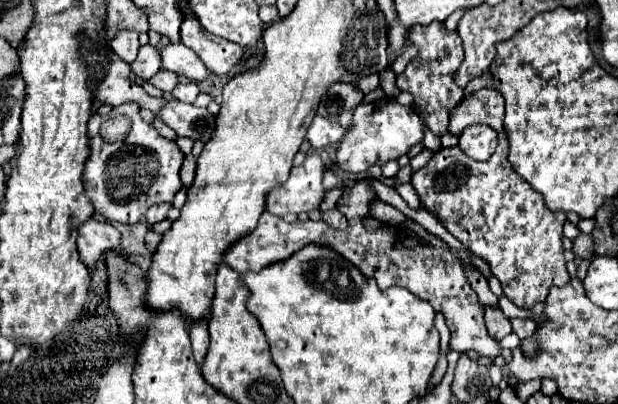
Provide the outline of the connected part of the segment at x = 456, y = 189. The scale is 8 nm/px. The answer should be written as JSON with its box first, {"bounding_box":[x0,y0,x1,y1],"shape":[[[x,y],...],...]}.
{"bounding_box":[412,89,570,309],"shape":[[[480,89],[474,95],[466,97],[458,109],[452,111],[450,117],[450,131],[462,133],[464,127],[472,123],[486,123],[498,131],[498,147],[488,161],[474,161],[460,153],[458,147],[440,149],[432,155],[426,167],[412,173],[412,185],[418,191],[424,207],[444,223],[444,227],[460,239],[474,255],[488,261],[492,275],[500,281],[504,295],[518,307],[530,309],[534,303],[544,301],[550,287],[562,287],[570,281],[566,271],[564,247],[562,247],[562,227],[566,221],[564,213],[552,213],[544,207],[542,197],[530,189],[530,185],[512,169],[508,161],[508,141],[504,131],[504,97],[496,89]]]}

